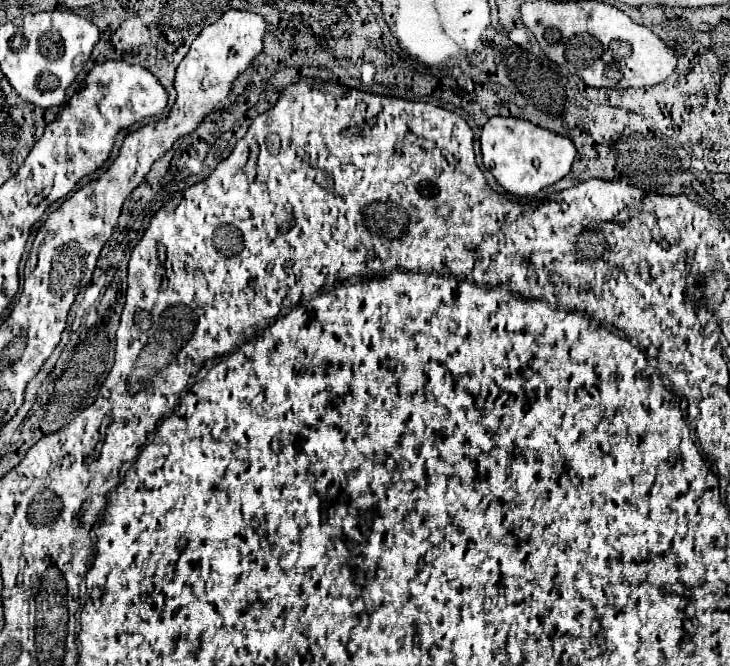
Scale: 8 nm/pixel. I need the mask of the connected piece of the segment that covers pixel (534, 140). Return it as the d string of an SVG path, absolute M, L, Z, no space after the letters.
M493 116L485 122L481 128L481 152L485 168L515 196L533 196L541 188L555 184L569 174L575 158L575 146L567 136L511 116Z

